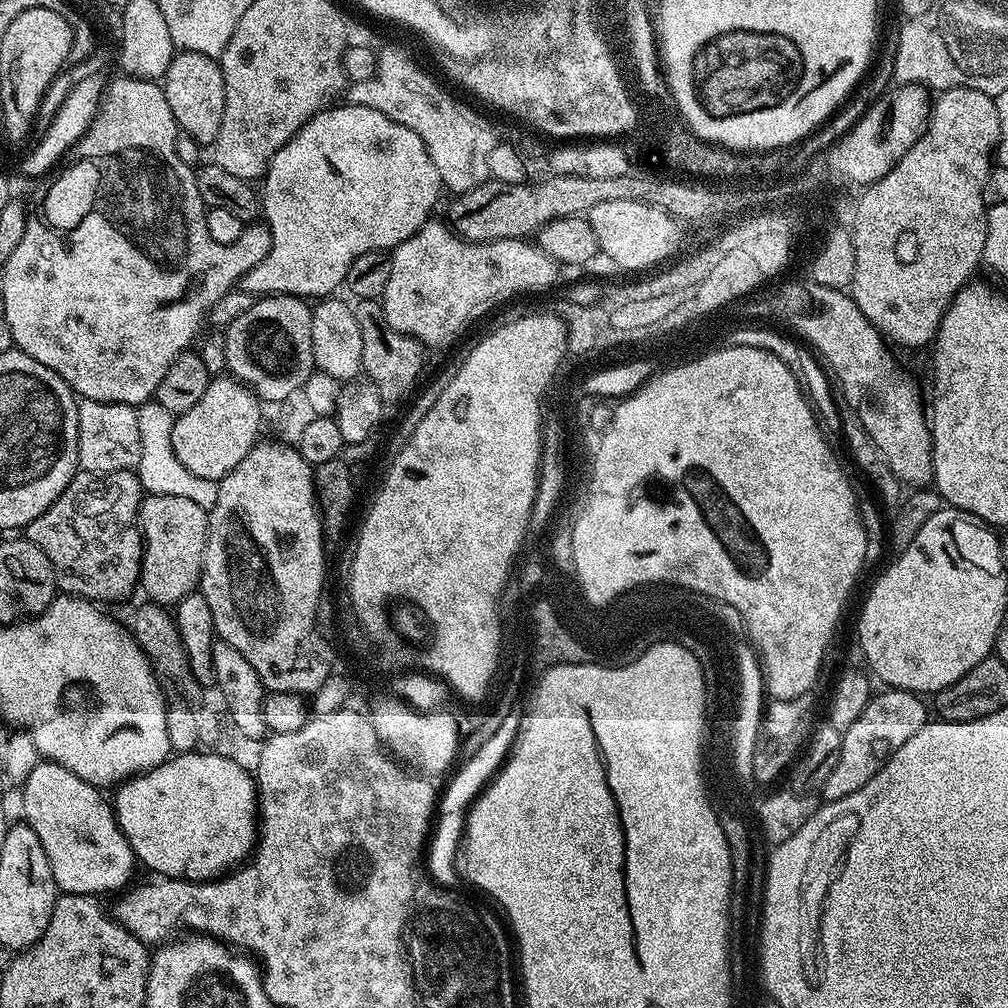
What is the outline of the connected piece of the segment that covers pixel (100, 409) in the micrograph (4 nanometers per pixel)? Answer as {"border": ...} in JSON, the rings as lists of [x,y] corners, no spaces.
{"border":[[[80,400],[78,410],[79,467],[86,472],[131,472],[139,466],[142,441],[138,430],[137,409],[130,404],[111,404]]]}

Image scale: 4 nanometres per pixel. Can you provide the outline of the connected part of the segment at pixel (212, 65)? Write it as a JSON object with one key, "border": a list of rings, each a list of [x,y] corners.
{"border":[[[177,51],[164,71],[162,87],[166,102],[170,102],[177,129],[197,140],[201,146],[215,145],[224,113],[224,79],[219,63],[206,54]]]}

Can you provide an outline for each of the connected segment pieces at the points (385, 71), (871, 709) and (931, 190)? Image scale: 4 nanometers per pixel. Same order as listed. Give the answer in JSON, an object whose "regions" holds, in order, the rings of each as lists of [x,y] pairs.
{"regions":[[[[396,48],[380,50],[375,74],[366,81],[351,83],[346,90],[347,101],[351,104],[370,106],[386,114],[392,121],[406,125],[414,130],[423,140],[431,160],[438,167],[441,183],[455,195],[469,192],[474,186],[482,185],[490,178],[490,153],[497,144],[495,129],[484,120],[483,116],[466,103],[446,92],[426,71],[422,70],[412,59]]],[[[880,690],[869,700],[866,710],[842,733],[842,746],[838,763],[830,770],[822,789],[825,801],[845,800],[850,794],[862,790],[874,774],[902,747],[909,738],[914,738],[924,724],[929,723],[930,708],[923,704],[921,697],[914,692]]],[[[945,88],[937,96],[931,105],[924,133],[917,138],[910,146],[909,152],[888,174],[880,181],[863,189],[864,197],[861,198],[860,205],[856,208],[856,221],[850,224],[855,255],[855,270],[850,287],[852,300],[858,306],[858,310],[862,310],[864,317],[879,330],[881,336],[891,341],[893,345],[905,344],[908,348],[924,348],[927,344],[929,347],[935,341],[936,332],[940,328],[946,310],[952,305],[952,300],[961,292],[964,285],[975,277],[972,275],[975,274],[976,267],[981,267],[986,246],[989,210],[989,205],[985,204],[982,198],[982,186],[986,186],[986,178],[994,167],[994,153],[997,151],[999,142],[998,106],[993,97],[982,94],[982,90],[969,88]]]]}

